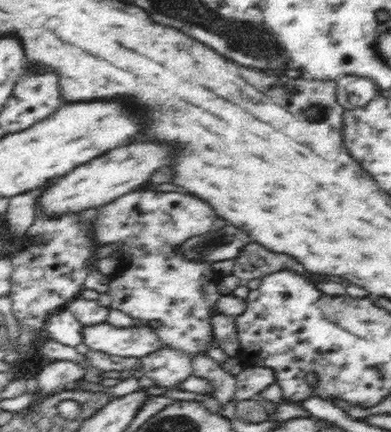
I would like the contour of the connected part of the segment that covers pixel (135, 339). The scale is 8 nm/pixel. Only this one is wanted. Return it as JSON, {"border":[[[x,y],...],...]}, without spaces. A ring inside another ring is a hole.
{"border":[[[108,322],[85,325],[81,329],[83,343],[90,350],[120,357],[140,359],[157,349],[162,342],[148,326],[115,327]]]}

